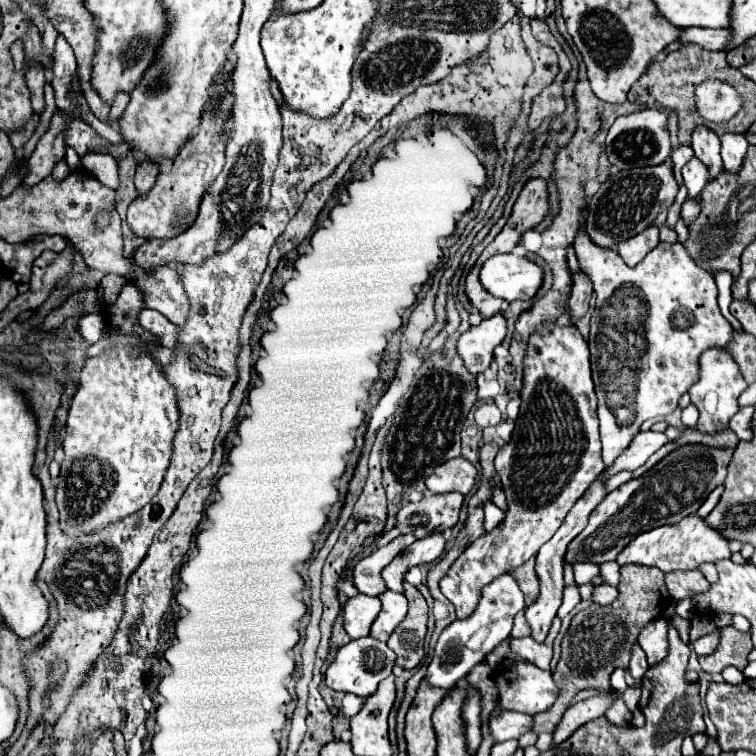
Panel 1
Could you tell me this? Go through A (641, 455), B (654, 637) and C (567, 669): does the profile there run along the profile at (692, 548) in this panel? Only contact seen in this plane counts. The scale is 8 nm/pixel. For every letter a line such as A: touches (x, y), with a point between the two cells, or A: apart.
A: apart
B: apart
C: touches (645, 565)

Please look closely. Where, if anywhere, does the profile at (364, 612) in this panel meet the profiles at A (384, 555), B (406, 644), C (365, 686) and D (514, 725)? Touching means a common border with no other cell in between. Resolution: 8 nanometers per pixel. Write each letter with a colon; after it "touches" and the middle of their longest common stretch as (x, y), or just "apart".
A: touches (368, 595)
B: apart
C: touches (360, 637)
D: apart

